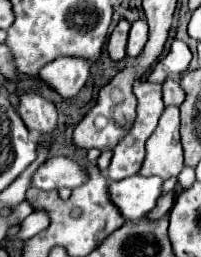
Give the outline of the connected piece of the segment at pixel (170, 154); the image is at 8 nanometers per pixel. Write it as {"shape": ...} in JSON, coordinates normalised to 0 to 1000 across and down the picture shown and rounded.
{"shape":[[[831,412],[791,490],[731,545],[731,607],[692,677],[786,681],[811,700],[886,689],[910,661],[910,576],[891,553],[891,420]]]}

